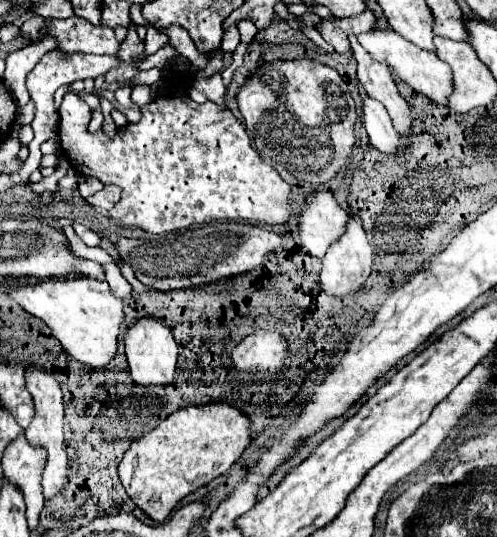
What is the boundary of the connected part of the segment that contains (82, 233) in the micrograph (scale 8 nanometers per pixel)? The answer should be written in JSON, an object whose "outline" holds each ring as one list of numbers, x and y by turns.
{"outline":[[73,223,73,229,75,229,77,237,79,237,85,245,89,245,89,247,97,247,97,245,101,243,101,237,99,237,97,231,93,231,93,229,85,227,85,225,79,225,79,223]]}

